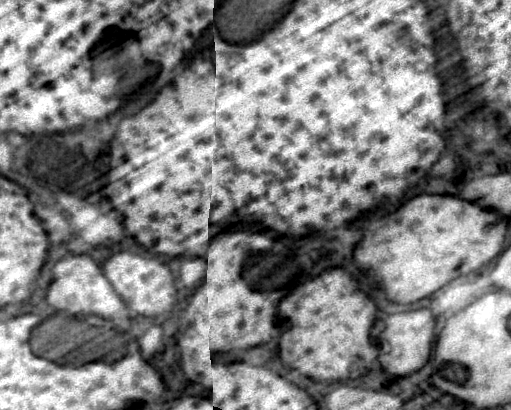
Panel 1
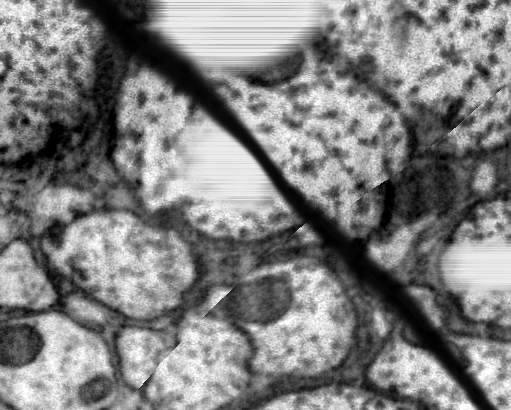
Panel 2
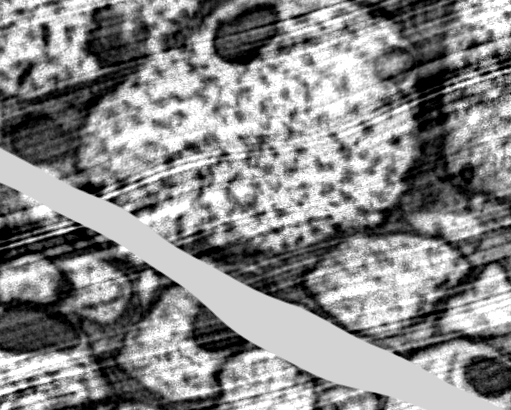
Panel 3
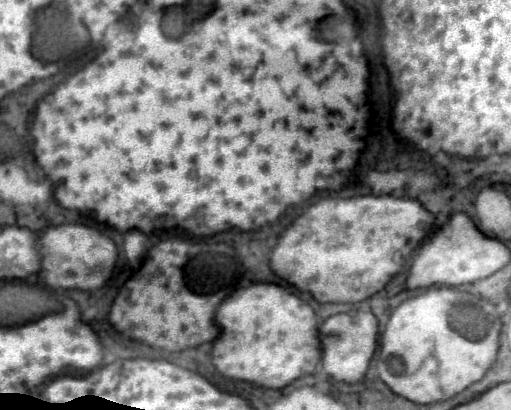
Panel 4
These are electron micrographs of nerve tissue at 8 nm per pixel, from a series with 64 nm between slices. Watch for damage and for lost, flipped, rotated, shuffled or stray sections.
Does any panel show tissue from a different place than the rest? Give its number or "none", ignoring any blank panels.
none

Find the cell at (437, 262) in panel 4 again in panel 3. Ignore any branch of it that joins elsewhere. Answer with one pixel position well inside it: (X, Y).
(490, 307)

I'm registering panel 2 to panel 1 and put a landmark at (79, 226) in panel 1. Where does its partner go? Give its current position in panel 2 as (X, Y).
(399, 253)

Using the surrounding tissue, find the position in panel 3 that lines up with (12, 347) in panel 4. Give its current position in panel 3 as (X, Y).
(14, 370)

